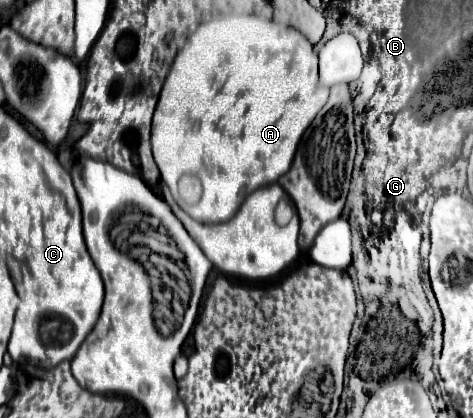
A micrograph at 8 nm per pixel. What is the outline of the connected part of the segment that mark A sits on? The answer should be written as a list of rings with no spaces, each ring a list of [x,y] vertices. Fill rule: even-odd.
[[[222,16],[210,22],[204,22],[198,26],[198,30],[186,40],[186,44],[178,50],[174,64],[166,76],[166,82],[162,86],[162,92],[158,96],[158,106],[154,110],[154,118],[152,118],[152,154],[154,160],[160,168],[160,178],[168,184],[170,192],[174,194],[174,200],[178,202],[178,206],[190,214],[194,220],[202,222],[202,224],[214,224],[214,222],[226,222],[230,220],[236,210],[240,208],[240,204],[244,202],[244,198],[254,192],[256,188],[274,184],[284,172],[288,172],[296,146],[304,134],[304,130],[312,124],[314,116],[318,114],[318,110],[326,104],[328,100],[328,90],[318,88],[318,56],[312,50],[312,44],[300,36],[300,32],[296,32],[296,28],[290,28],[286,24],[278,24],[278,22],[270,22],[270,20],[262,20],[256,16]],[[182,176],[194,176],[198,180],[196,186],[200,186],[200,198],[196,204],[188,204],[180,198],[178,192],[180,190],[180,180]]]

